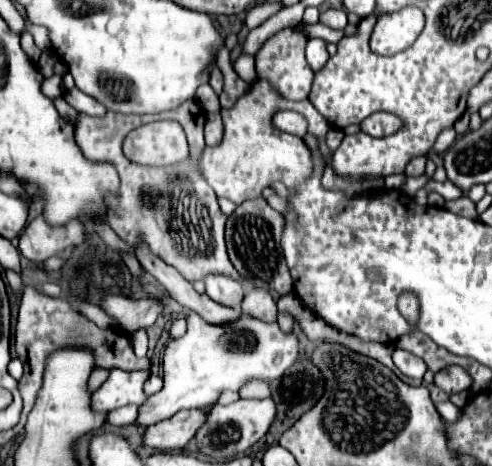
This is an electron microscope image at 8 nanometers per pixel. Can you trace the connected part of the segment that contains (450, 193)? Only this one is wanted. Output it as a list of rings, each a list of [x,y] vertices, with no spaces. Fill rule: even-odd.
[[[429,181],[429,183],[425,185],[425,189],[427,189],[427,191],[437,191],[445,201],[453,201],[453,199],[459,199],[459,197],[465,195],[463,189],[459,189],[459,187],[453,185],[451,181],[443,181],[443,183]]]

